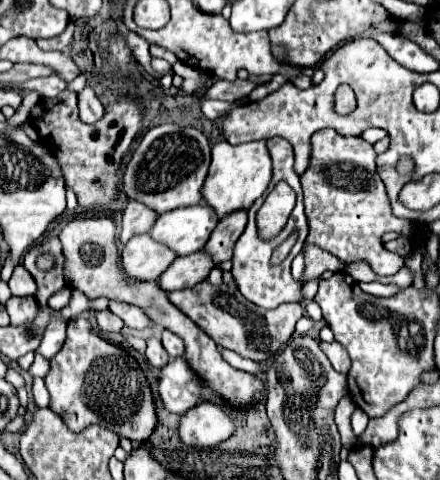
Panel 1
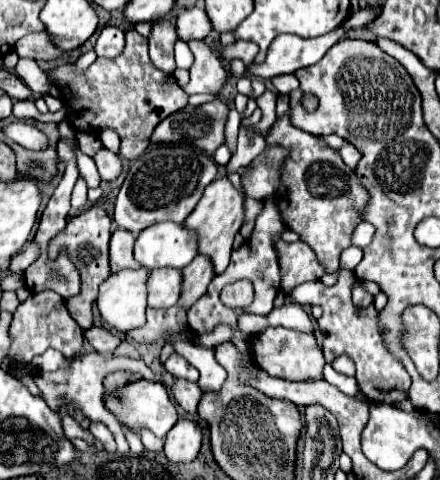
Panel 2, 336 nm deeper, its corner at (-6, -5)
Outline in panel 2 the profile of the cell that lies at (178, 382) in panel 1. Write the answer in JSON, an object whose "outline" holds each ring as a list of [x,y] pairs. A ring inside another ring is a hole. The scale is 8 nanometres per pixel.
{"outline":[[[139,379],[139,381],[127,383],[123,387],[117,387],[115,391],[109,391],[109,393],[103,395],[103,403],[105,403],[107,411],[111,411],[117,417],[117,421],[121,425],[129,427],[133,433],[139,433],[141,429],[149,429],[157,437],[163,439],[177,421],[177,409],[169,399],[167,389],[161,383],[155,383],[155,381]]]}

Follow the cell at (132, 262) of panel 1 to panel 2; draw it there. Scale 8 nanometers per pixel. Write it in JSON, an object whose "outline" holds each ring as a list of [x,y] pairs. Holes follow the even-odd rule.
{"outline":[[[123,269],[111,275],[101,287],[97,309],[113,329],[127,333],[145,325],[149,269]]]}

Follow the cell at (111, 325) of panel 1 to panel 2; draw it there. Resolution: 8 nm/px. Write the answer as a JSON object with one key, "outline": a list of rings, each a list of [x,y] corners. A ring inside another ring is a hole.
{"outline":[[[91,327],[83,335],[89,341],[89,345],[97,353],[103,353],[103,355],[111,355],[117,349],[117,345],[121,343],[121,335],[117,331],[109,331],[105,327]]]}

